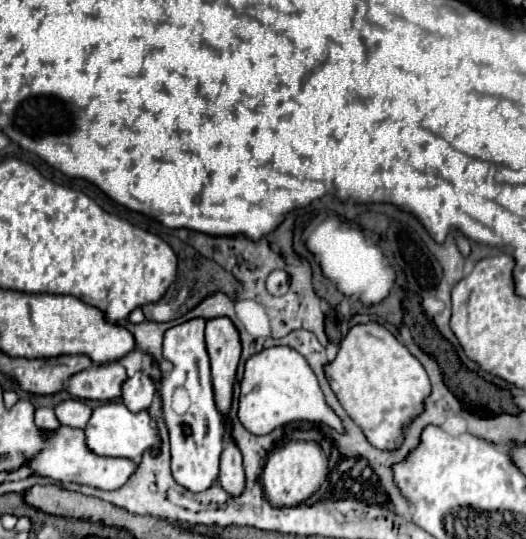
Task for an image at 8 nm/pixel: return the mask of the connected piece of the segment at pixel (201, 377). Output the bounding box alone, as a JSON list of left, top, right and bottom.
[161,318,225,492]

